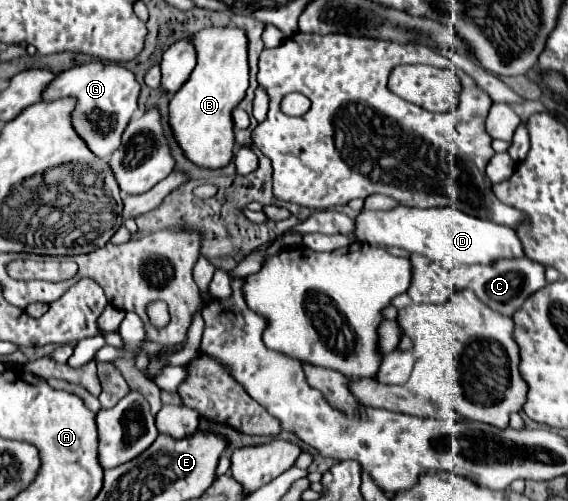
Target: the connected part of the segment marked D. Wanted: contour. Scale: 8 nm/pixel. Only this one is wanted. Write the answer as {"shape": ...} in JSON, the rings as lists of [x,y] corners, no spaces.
{"shape":[[[399,205],[389,211],[363,209],[355,219],[353,235],[323,235],[323,233],[303,235],[303,245],[311,247],[313,251],[335,251],[357,241],[369,243],[369,245],[401,247],[401,249],[407,249],[409,253],[429,257],[443,269],[453,269],[453,267],[471,265],[471,263],[493,263],[495,259],[523,257],[521,241],[515,229],[471,217],[455,207],[417,209],[417,207]]]}

